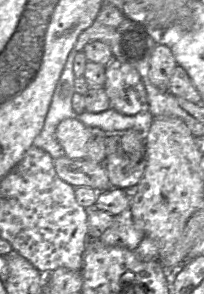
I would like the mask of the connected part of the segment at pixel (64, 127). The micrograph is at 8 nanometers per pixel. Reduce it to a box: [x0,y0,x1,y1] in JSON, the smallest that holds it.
[55,119,91,159]

